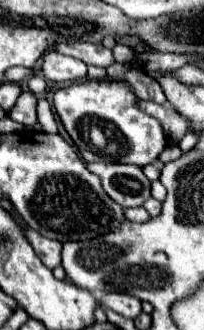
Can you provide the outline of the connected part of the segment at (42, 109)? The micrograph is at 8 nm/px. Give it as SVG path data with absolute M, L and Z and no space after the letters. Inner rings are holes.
M47 100L38 101L37 103L37 118L38 123L42 126L45 133L58 133L57 122L54 118L54 113Z

